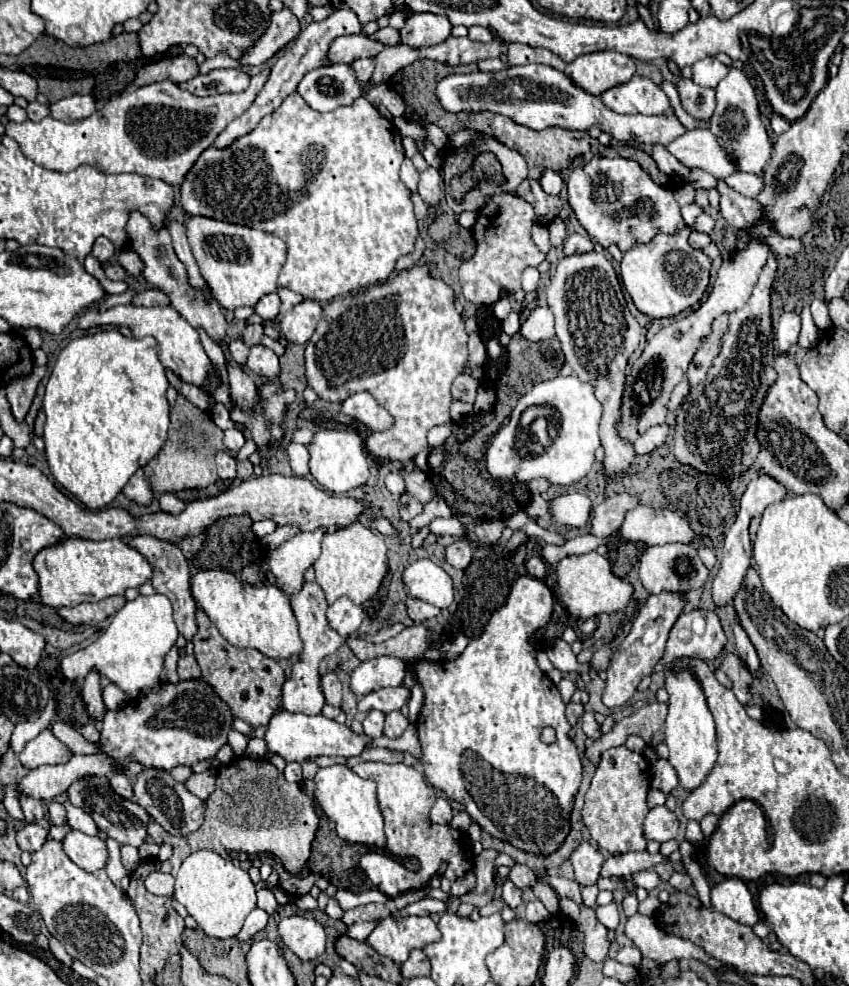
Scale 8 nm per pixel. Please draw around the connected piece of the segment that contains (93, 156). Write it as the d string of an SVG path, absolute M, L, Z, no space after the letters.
M268 69L254 75L250 87L242 93L228 93L228 95L212 95L212 97L196 97L184 89L180 89L172 81L160 81L146 87L138 87L134 91L126 91L114 99L110 99L102 109L94 115L78 121L78 123L64 123L52 117L44 117L42 121L24 121L24 123L8 123L6 135L12 137L22 153L30 157L34 163L54 171L72 171L84 163L104 171L104 173L140 173L146 177L158 177L170 185L182 185L184 175L194 165L204 149L208 149L214 139L222 133L222 129L236 117L240 117L250 103L256 99L258 91L264 87L268 79Z

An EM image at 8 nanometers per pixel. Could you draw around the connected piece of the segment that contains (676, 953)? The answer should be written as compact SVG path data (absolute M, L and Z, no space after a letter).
M632 915L626 921L626 937L642 951L644 957L654 959L658 963L668 963L672 959L698 959L708 963L714 969L722 969L724 965L716 959L710 959L700 947L686 939L678 939L666 931L662 931L652 917Z

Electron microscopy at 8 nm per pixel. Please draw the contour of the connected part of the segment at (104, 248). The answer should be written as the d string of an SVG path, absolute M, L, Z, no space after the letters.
M98 237L98 239L94 241L92 255L94 255L100 263L106 263L106 261L114 255L114 245L112 245L110 239L106 239L106 237Z

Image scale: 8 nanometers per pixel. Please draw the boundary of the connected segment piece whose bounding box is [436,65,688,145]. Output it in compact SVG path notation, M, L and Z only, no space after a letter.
M522 65L510 67L498 73L470 73L470 75L448 75L436 87L436 95L444 109L448 111L492 111L504 117L514 119L520 125L530 129L546 127L564 127L588 131L592 125L598 125L602 131L612 133L618 141L636 141L648 145L668 145L676 137L684 135L688 129L678 121L674 111L664 115L620 115L604 107L600 97L582 91L572 79L554 67L548 65Z

